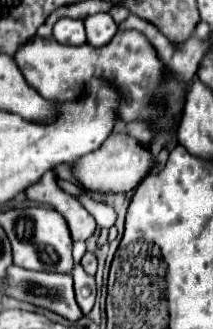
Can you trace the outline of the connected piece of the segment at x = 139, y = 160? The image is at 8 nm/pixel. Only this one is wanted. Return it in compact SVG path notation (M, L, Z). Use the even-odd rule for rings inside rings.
M112 133L98 151L78 159L78 163L74 165L74 175L78 177L78 181L86 191L102 193L102 195L124 193L136 187L148 175L152 163L154 163L152 153L146 151L142 145L138 145L132 137Z

